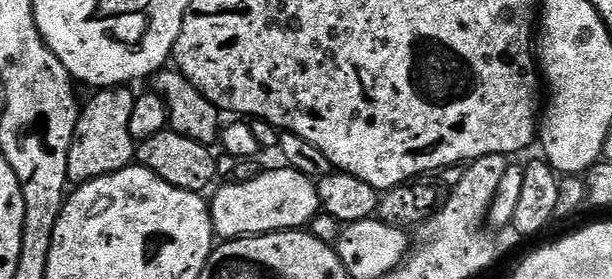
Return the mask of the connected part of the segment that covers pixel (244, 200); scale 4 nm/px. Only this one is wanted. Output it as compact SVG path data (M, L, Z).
M279 166L275 172L262 170L258 176L242 183L229 182L209 201L210 222L214 235L219 241L229 242L248 236L267 236L269 232L289 232L302 230L319 215L318 185L313 179L287 166Z

